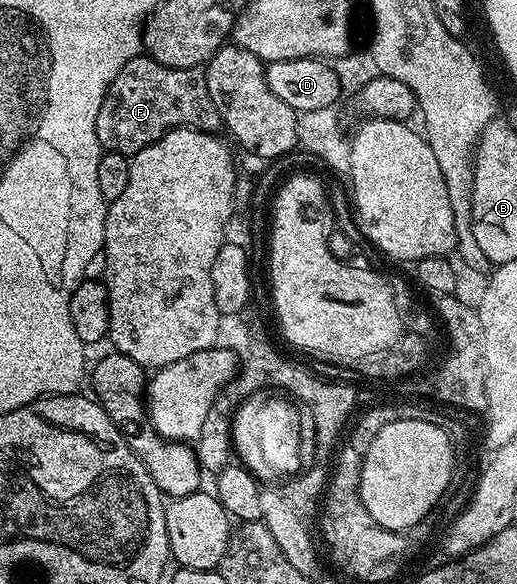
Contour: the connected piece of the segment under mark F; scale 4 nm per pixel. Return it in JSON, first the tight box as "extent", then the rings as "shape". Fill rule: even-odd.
{"extent":[96,56,223,156],"shape":[[[139,56],[128,60],[124,68],[118,70],[116,80],[106,93],[106,99],[100,104],[100,116],[96,116],[96,136],[103,151],[132,156],[140,148],[148,148],[160,136],[177,126],[190,126],[193,130],[218,132],[223,129],[220,112],[212,104],[212,96],[206,87],[206,71],[202,68],[168,68],[148,56]]]}

